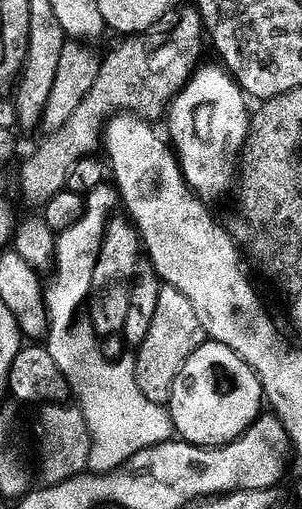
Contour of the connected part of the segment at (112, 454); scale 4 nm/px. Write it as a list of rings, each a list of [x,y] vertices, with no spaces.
[[[104,182],[87,196],[85,216],[79,219],[77,225],[71,226],[70,229],[56,237],[55,275],[57,274],[57,285],[53,288],[54,296],[50,295],[47,300],[49,313],[47,347],[51,358],[55,358],[55,362],[60,366],[61,372],[66,378],[68,389],[72,395],[73,393],[75,394],[78,400],[76,400],[76,403],[81,413],[84,414],[84,422],[88,428],[90,444],[86,467],[94,475],[118,471],[139,451],[163,444],[172,439],[175,434],[173,420],[169,416],[168,409],[151,402],[147,398],[143,398],[143,390],[139,390],[136,375],[129,374],[129,376],[124,376],[117,369],[118,365],[116,363],[106,359],[104,351],[101,349],[99,338],[90,324],[88,315],[85,313],[87,301],[90,299],[90,292],[93,289],[93,269],[101,253],[107,225],[114,215],[112,212],[116,204],[118,207],[119,192],[117,188],[112,183]]]

